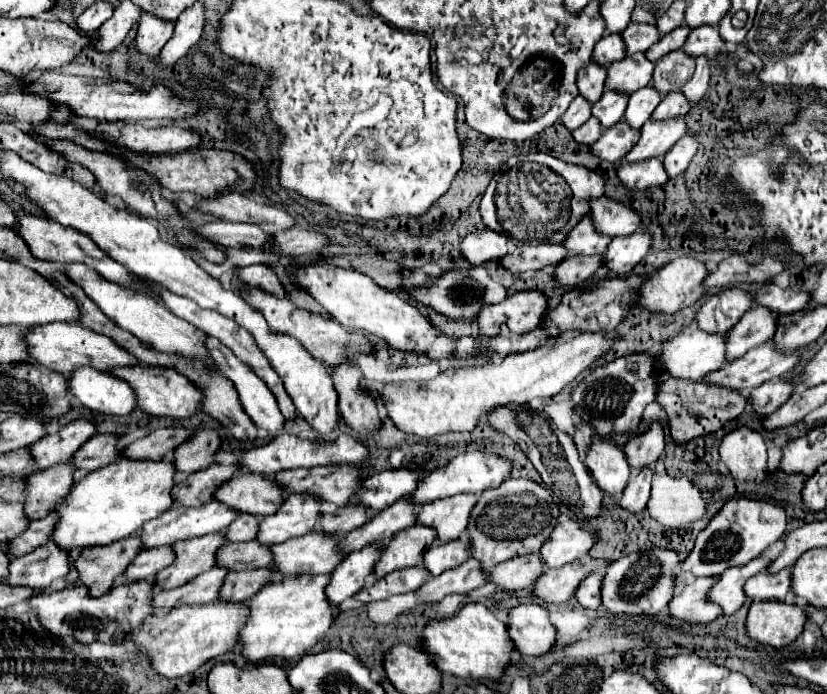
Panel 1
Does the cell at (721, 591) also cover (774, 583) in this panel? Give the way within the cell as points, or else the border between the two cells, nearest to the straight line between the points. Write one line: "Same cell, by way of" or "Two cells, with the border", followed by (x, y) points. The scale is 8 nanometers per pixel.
Two cells, with the border (747, 599), (746, 595), (744, 594), (744, 584), (752, 576), (754, 576), (754, 574), (765, 571)

